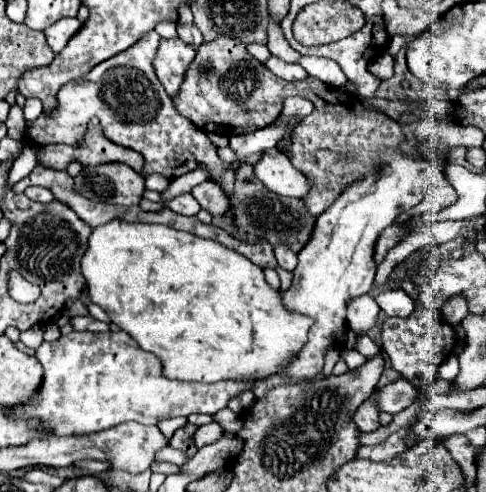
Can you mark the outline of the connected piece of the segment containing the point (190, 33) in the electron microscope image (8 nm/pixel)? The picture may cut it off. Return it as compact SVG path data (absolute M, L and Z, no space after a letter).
M178 24L178 36L188 46L194 46L194 50L198 50L198 46L202 44L202 34L200 34L200 30L196 26L180 26Z

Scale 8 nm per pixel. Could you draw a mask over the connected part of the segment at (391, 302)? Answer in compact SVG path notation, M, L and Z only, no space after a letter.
M402 288L380 292L376 302L389 317L405 318L412 314L412 298Z

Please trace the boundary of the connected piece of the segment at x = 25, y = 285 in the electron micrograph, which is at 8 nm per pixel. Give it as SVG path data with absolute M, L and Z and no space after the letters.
M10 272L10 282L8 282L8 292L14 300L18 302L34 302L40 296L40 290L36 284L28 282L26 278L22 278L22 274L18 276L18 272Z

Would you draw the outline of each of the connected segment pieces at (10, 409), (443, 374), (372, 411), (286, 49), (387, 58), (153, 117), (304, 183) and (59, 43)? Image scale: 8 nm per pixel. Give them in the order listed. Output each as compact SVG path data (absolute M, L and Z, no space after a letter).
M124 330L118 332L70 332L60 336L54 342L42 342L36 350L36 358L44 368L42 386L34 392L34 398L6 406L6 414L10 418L38 418L44 436L70 436L70 434L90 434L98 430L106 430L118 426L122 422L140 422L140 424L158 424L166 418L174 416L190 416L194 412L200 414L216 414L218 410L226 408L228 402L240 396L246 390L252 390L260 380L246 380L246 382L214 382L214 384L198 384L198 382L178 382L170 380L162 374L162 362L158 362L156 354L142 350L130 334Z
M450 354L450 356L442 362L442 366L440 366L440 378L444 378L444 380L454 380L454 378L458 376L458 372L460 372L458 356L456 356L456 354Z
M374 398L366 400L356 412L354 412L354 424L358 426L360 432L372 432L376 430L380 424L378 424L378 408L374 404Z
M270 18L270 24L268 24L268 50L278 56L280 60L284 62L298 62L298 58L302 58L296 50L292 50L280 30L280 24L274 24L272 18Z
M384 52L382 56L376 58L376 62L370 64L370 72L376 74L378 78L382 78L382 80L392 78L392 74L394 74L394 58L388 52Z
M150 32L128 50L94 66L86 78L62 86L62 90L58 90L58 104L54 110L26 122L24 136L34 146L78 144L82 142L88 122L98 118L102 132L106 138L110 138L110 142L132 148L144 156L146 168L142 176L158 172L172 178L204 166L210 170L212 180L220 182L226 194L232 194L234 170L226 170L226 164L218 158L216 146L206 138L206 134L192 128L192 122L174 110L174 104L170 98L166 98L166 92L156 78L154 58L158 52L158 42L160 36Z
M264 150L262 158L254 164L254 176L272 192L280 196L306 196L310 184L302 172L298 172L292 162L278 150Z
M62 18L62 20L54 22L54 26L48 26L42 32L44 32L50 48L54 52L60 52L66 46L66 42L72 38L72 34L76 34L80 30L80 26L82 26L82 22L78 18Z

